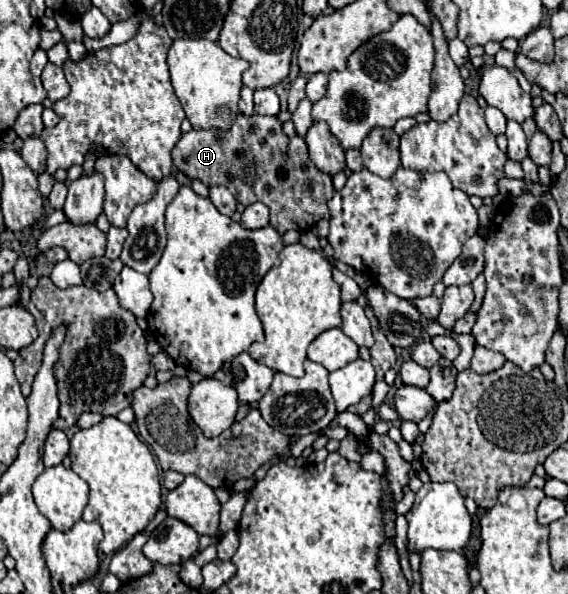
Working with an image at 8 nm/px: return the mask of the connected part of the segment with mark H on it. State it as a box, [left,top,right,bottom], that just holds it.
[172,114,334,234]

